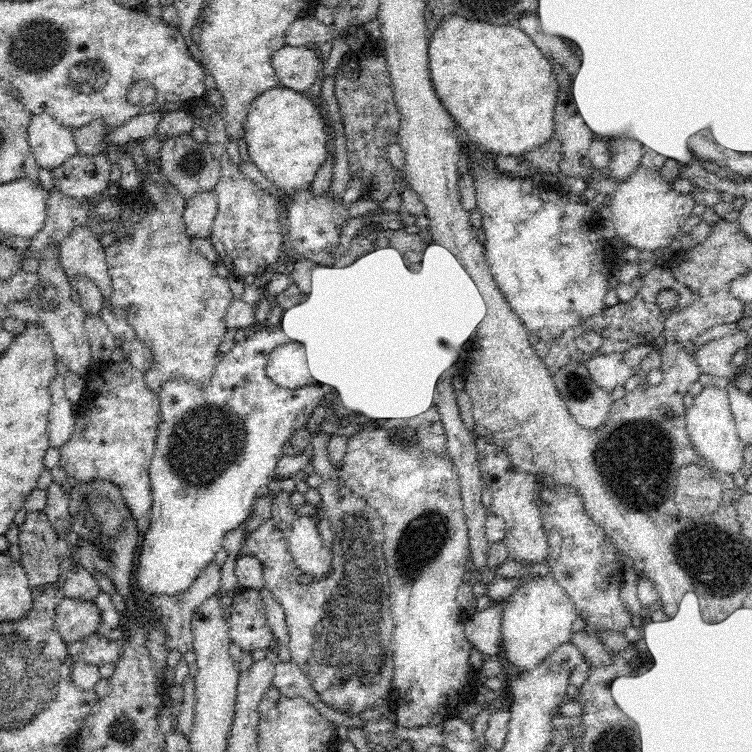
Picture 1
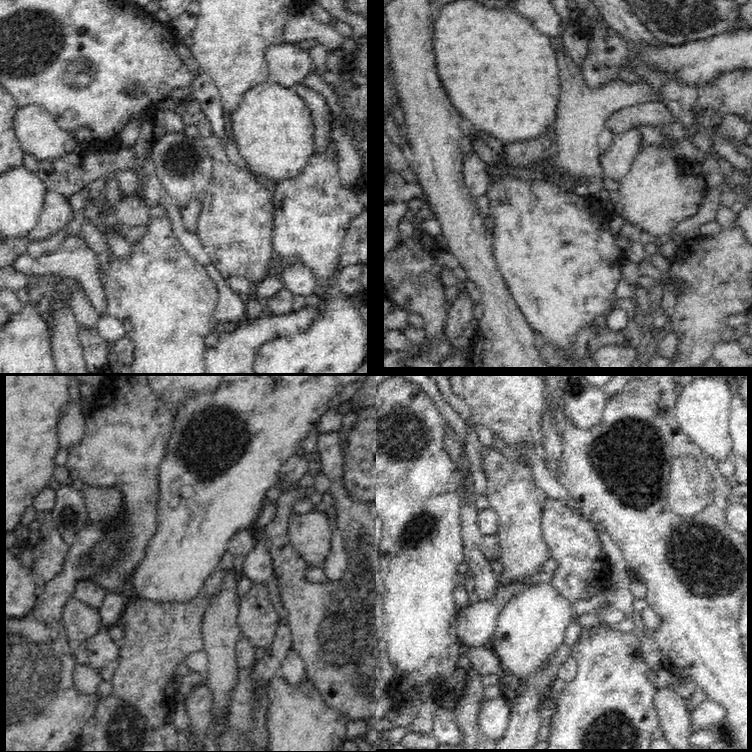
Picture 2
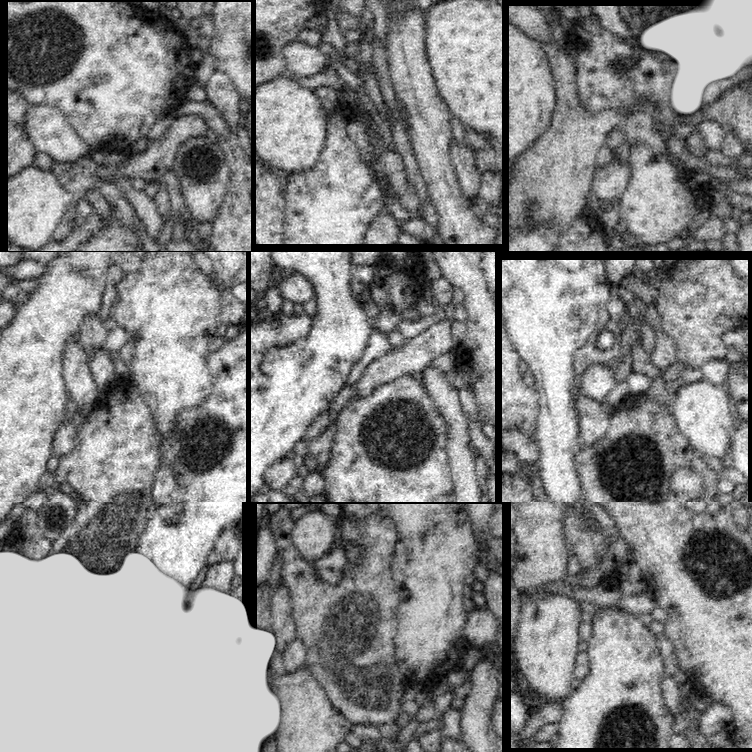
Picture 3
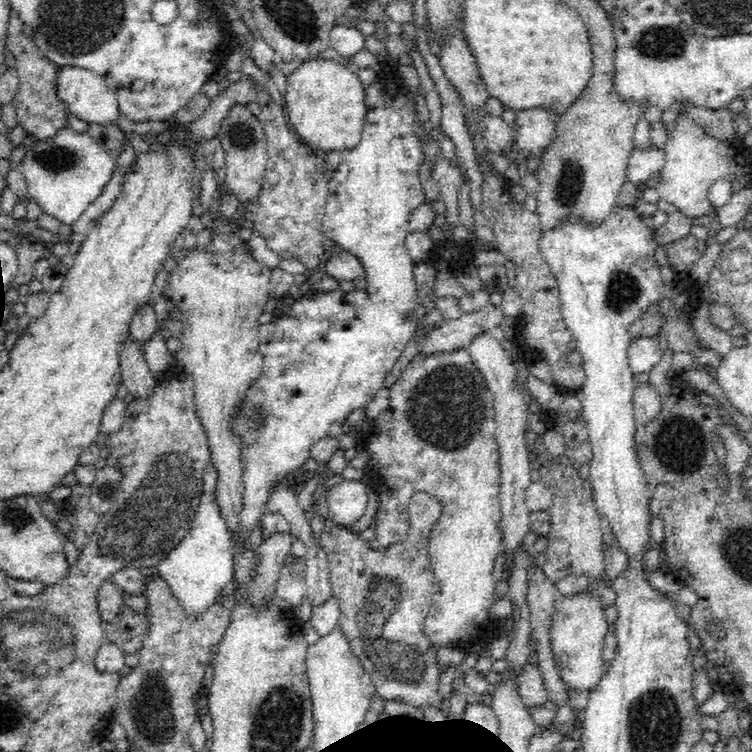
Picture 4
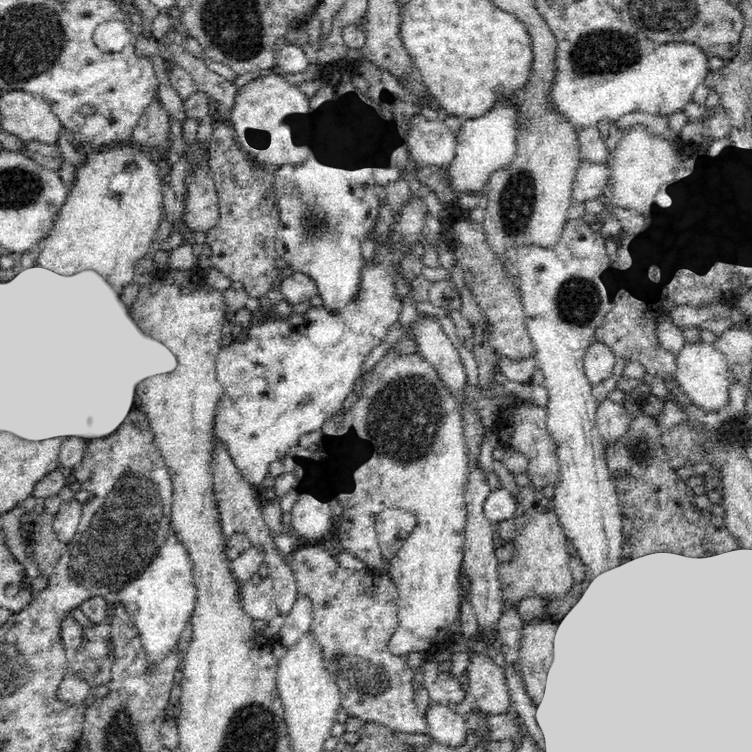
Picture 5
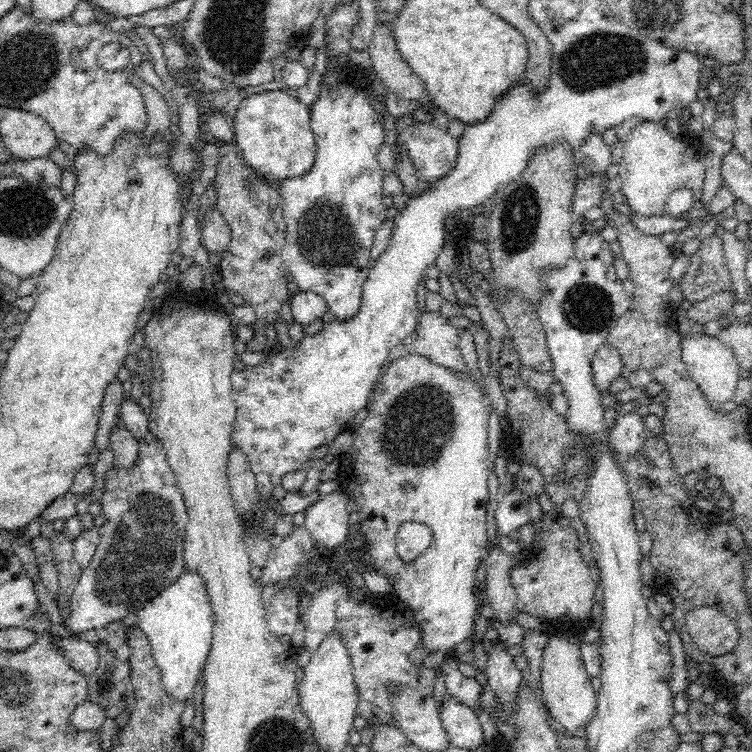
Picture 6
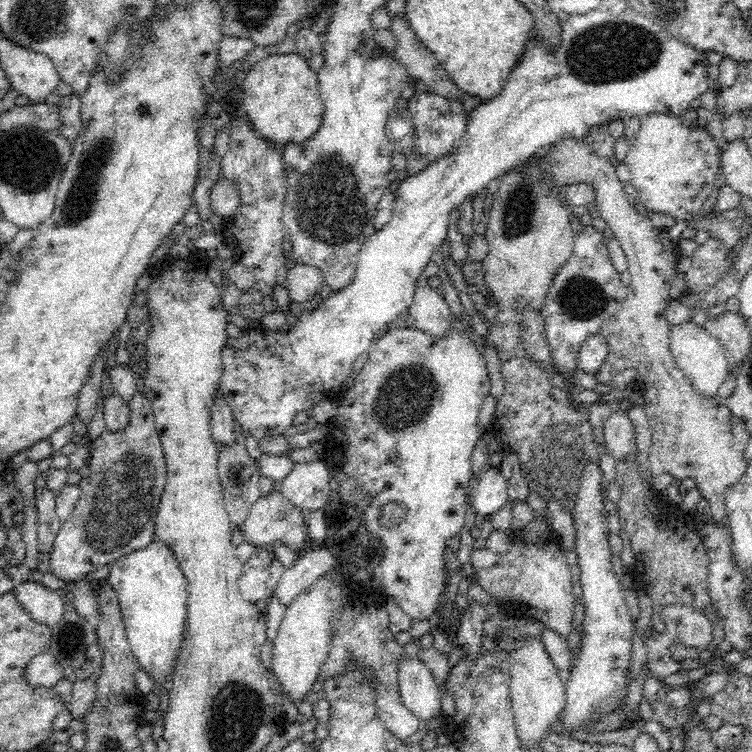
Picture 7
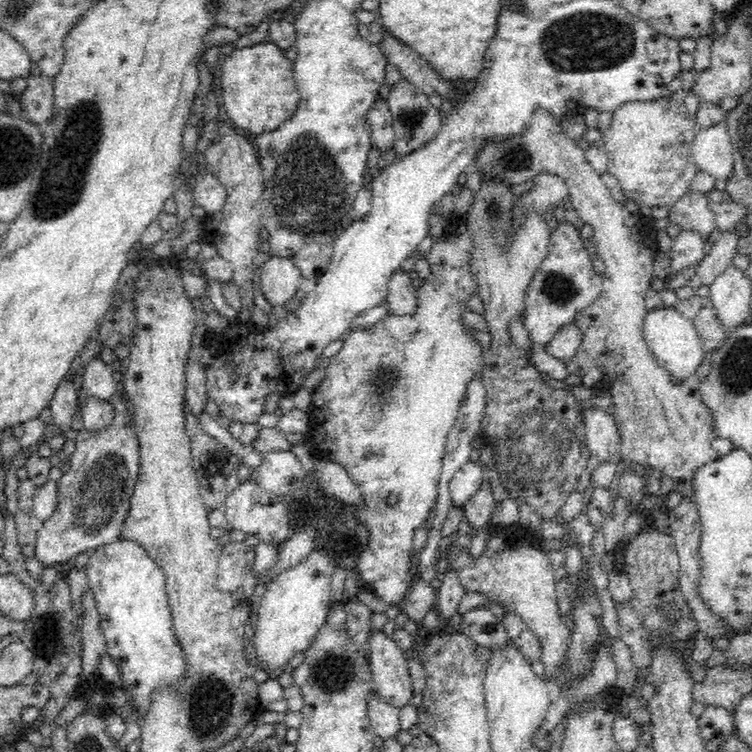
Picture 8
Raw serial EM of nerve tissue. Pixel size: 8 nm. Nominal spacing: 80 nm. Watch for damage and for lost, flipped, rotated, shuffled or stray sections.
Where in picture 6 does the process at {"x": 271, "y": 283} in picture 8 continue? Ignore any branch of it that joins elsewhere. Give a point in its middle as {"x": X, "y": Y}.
{"x": 307, "y": 307}

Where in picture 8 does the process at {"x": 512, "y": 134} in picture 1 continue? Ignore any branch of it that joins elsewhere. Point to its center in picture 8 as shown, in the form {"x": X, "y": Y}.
{"x": 433, "y": 0}

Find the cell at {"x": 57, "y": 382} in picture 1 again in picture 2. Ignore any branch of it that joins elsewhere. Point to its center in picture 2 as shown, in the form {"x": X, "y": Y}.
{"x": 72, "y": 426}

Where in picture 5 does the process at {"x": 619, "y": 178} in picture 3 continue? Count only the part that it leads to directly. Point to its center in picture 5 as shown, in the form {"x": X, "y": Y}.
{"x": 591, "y": 180}

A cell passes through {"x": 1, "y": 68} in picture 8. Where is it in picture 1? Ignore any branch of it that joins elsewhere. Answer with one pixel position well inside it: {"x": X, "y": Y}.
{"x": 53, "y": 145}

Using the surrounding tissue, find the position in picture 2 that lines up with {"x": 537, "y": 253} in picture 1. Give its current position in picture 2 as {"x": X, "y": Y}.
{"x": 545, "y": 243}

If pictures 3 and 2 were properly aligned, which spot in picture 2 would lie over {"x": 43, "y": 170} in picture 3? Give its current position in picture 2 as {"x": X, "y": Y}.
{"x": 26, "y": 165}

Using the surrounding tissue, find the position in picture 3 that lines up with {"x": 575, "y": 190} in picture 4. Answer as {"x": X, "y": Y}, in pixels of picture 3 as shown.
{"x": 535, "y": 215}

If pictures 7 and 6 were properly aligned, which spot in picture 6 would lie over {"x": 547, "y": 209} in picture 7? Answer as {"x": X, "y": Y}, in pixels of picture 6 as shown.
{"x": 545, "y": 222}

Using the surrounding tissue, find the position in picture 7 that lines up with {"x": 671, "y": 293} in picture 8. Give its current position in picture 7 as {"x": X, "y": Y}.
{"x": 694, "y": 302}

